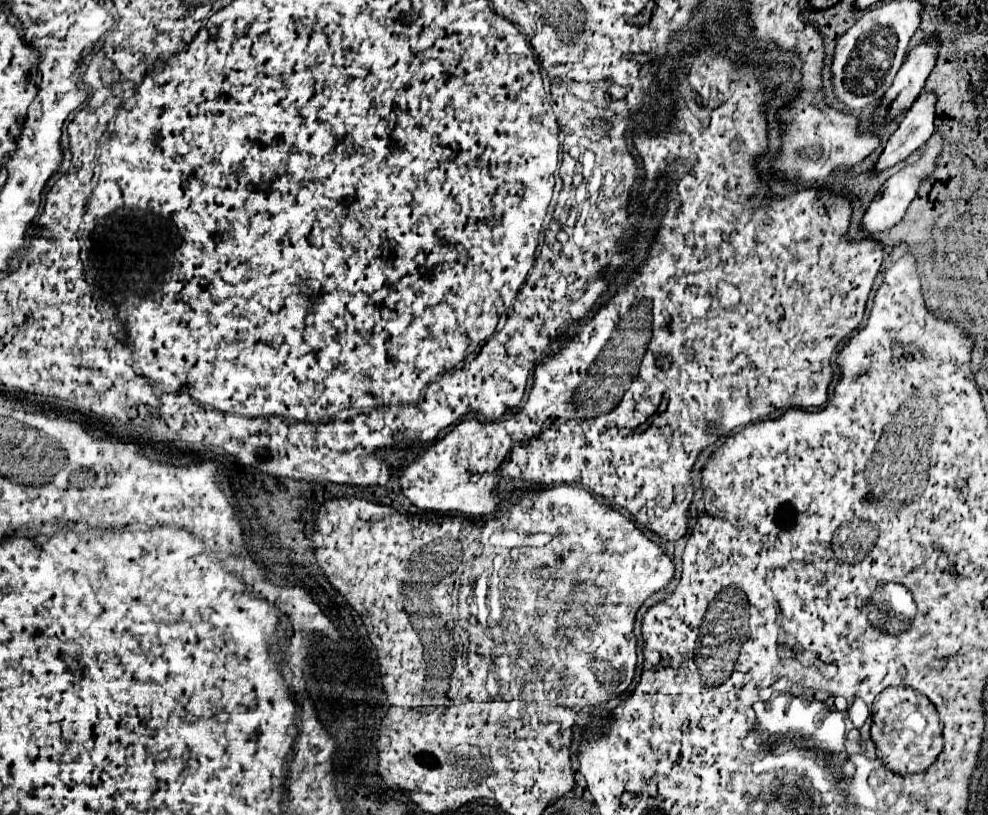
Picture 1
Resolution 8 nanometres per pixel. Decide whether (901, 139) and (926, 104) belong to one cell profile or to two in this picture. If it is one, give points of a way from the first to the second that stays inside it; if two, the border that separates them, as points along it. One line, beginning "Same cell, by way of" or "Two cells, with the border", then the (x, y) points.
Same cell, by way of (916, 122)

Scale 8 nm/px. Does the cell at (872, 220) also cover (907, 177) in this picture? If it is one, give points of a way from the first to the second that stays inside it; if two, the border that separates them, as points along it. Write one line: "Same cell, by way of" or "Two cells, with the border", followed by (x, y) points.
Same cell, by way of (889, 199)

